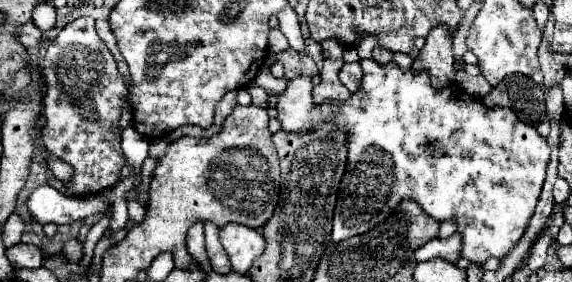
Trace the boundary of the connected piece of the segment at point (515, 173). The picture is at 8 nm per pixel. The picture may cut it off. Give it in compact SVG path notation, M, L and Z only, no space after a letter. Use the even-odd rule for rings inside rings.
M364 58L360 64L364 76L358 92L344 102L326 100L314 104L312 78L296 76L288 82L288 88L276 104L276 118L288 134L306 134L320 124L328 124L346 136L348 166L338 188L332 240L346 240L360 230L372 230L382 224L402 200L416 200L434 220L452 220L456 224L456 232L462 236L462 258L484 264L490 256L506 256L522 238L538 204L550 160L546 138L542 138L534 126L520 122L512 110L500 106L488 108L456 84L454 88L434 88L426 70L404 72L394 62L378 64L372 58Z

